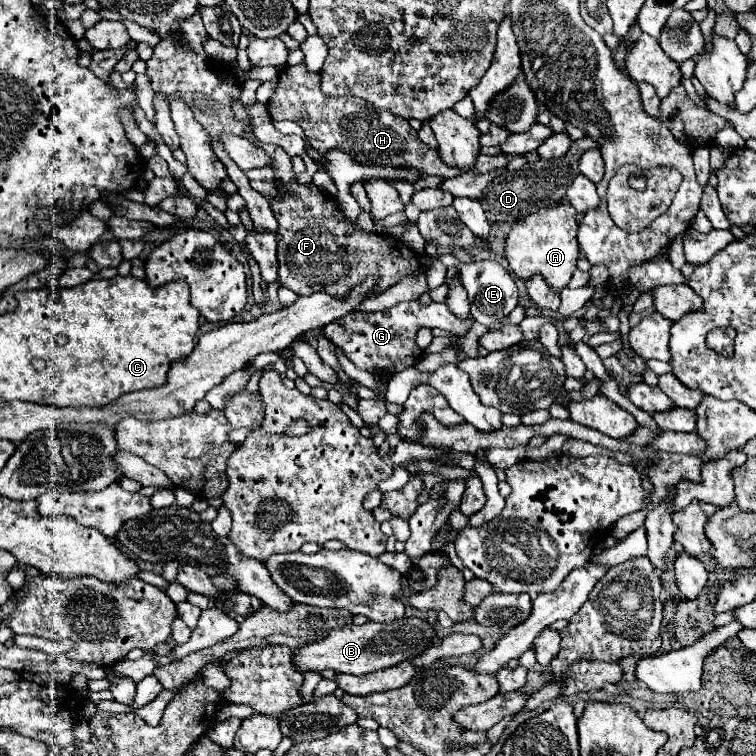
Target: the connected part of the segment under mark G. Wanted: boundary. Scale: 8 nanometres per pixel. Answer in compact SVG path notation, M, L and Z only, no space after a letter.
M402 302L390 310L384 312L352 312L352 316L344 316L344 320L334 320L324 328L324 336L330 338L336 346L340 346L346 356L352 360L356 368L362 370L376 370L382 368L386 372L400 372L412 364L416 364L422 356L422 350L416 346L416 332L420 328L442 328L448 334L466 334L470 326L474 324L474 318L468 316L468 320L460 320L458 316L452 316L446 304L432 302L430 306L422 306L416 302Z

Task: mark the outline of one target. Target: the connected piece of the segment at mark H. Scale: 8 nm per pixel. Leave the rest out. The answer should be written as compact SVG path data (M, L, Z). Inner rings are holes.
M304 64L284 66L274 96L268 102L272 120L292 120L300 124L308 136L308 142L316 152L328 152L328 148L344 148L350 156L356 156L360 164L408 164L420 168L424 174L440 174L444 178L460 176L458 168L448 168L434 148L420 144L418 132L402 116L392 116L388 110L372 108L356 96L324 96L320 92L320 74L308 72Z

